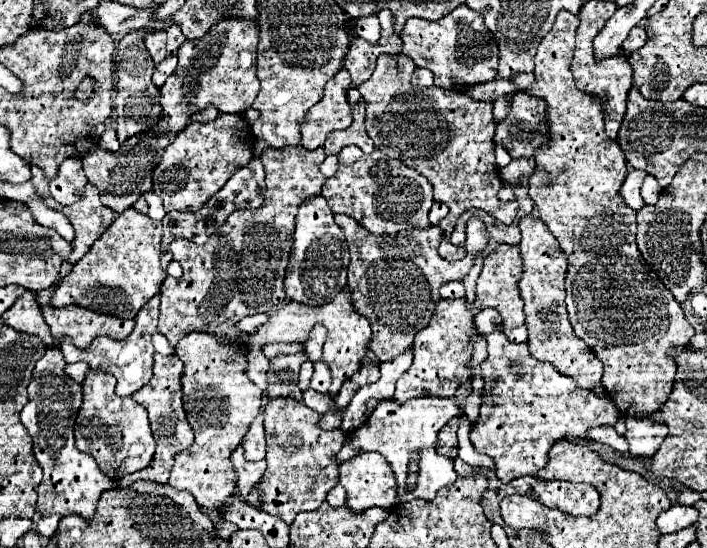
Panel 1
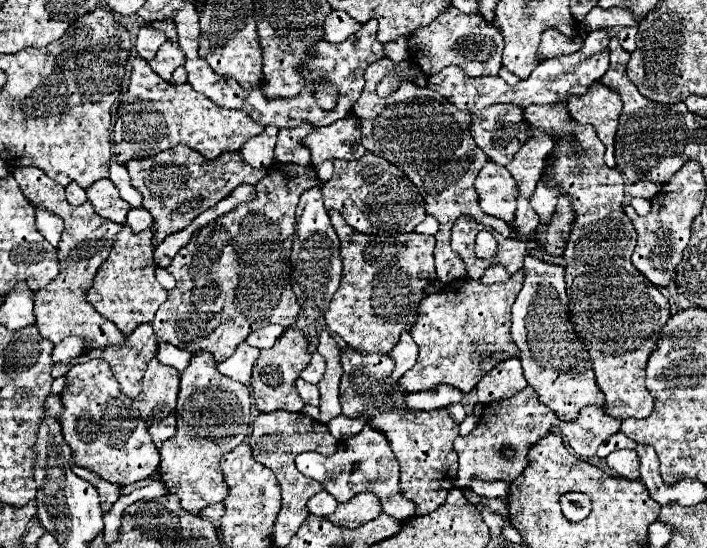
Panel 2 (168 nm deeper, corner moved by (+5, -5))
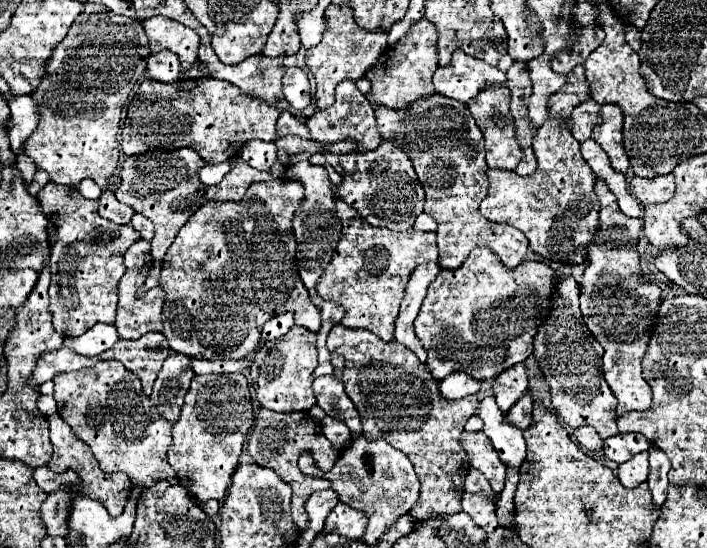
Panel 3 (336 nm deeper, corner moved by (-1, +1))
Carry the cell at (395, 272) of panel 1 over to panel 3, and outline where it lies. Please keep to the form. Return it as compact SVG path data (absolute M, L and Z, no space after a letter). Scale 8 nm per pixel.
M340 198L336 200L336 216L342 222L342 234L330 264L316 282L316 292L324 300L334 300L346 308L342 320L346 328L364 328L380 336L384 342L390 342L394 338L394 320L400 308L400 298L404 296L404 286L408 284L410 274L422 262L438 260L436 234L420 234L414 228L404 232L374 228Z

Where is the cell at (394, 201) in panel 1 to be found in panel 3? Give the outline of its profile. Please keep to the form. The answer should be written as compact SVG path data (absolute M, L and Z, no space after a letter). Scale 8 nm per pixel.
M382 142L372 152L342 154L340 164L346 174L338 186L338 196L356 208L356 212L362 214L368 224L390 230L408 230L412 228L416 216L424 212L422 184L408 154L404 154L404 150L400 150L396 144Z

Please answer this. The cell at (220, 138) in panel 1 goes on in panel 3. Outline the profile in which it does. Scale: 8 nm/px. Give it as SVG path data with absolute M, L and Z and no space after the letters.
M174 150L174 152L160 152L160 154L138 154L128 156L120 170L120 188L116 190L116 198L122 204L128 204L134 208L134 212L146 216L154 222L154 238L152 238L152 258L162 260L170 244L174 242L178 230L188 222L188 218L204 206L208 200L238 200L244 196L246 188L252 182L272 180L284 176L284 166L280 162L274 162L270 172L260 172L252 166L248 166L244 160L234 158L232 170L222 178L220 186L204 186L198 180L200 166L206 166L204 160L194 150Z

